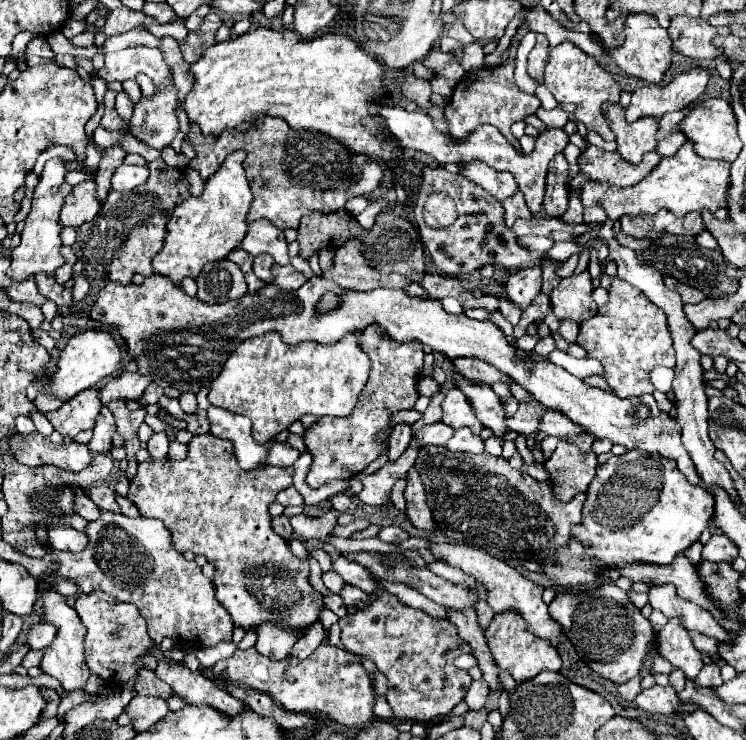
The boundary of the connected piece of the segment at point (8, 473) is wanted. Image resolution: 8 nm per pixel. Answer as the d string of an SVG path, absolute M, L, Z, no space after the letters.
M11 454L3 456L3 500L7 502L9 510L7 514L1 518L3 520L3 540L7 544L11 544L17 552L31 556L31 558L43 558L47 554L47 548L43 548L43 544L39 546L33 534L31 524L45 524L45 526L57 526L57 520L61 520L63 516L73 512L73 490L67 486L69 482L77 482L81 488L93 486L103 482L109 472L113 468L113 460L107 454L101 456L93 456L93 464L77 474L73 472L65 472L53 466L39 466L39 468L29 468L19 464Z

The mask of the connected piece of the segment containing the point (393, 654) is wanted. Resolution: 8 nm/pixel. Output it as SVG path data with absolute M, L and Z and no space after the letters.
M381 592L379 598L377 596L376 601L364 610L358 610L355 614L341 618L339 626L345 648L349 652L367 656L377 666L377 670L385 674L387 684L389 684L389 688L385 692L385 700L389 702L395 718L431 722L437 716L445 716L451 712L451 708L457 702L461 702L465 698L467 688L473 682L465 670L459 670L453 664L453 660L459 654L469 652L469 646L457 636L457 628L453 628L451 622L433 620L423 610L413 610L413 608L401 604L395 596L391 596L387 592Z

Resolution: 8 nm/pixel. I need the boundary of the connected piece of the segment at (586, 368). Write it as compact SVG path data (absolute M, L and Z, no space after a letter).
M553 350L549 356L547 356L549 362L555 362L559 364L561 368L565 368L567 372L571 372L573 376L577 376L579 380L585 380L587 376L599 376L603 378L603 368L591 360L591 358L583 358L583 360L577 360L573 356L569 356L567 352L561 352L561 350Z

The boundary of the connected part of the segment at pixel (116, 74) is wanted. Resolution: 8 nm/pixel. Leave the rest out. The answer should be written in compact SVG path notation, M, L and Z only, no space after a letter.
M125 48L105 54L105 66L97 72L108 80L133 80L137 74L147 74L157 90L165 90L173 84L169 66L163 60L161 50L155 48Z

